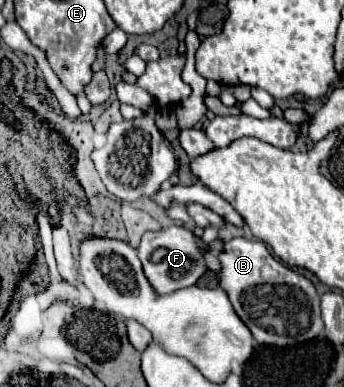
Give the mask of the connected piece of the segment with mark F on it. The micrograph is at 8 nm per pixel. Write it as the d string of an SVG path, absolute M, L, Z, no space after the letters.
M174 226L174 236L172 236L172 228L164 228L158 232L146 232L138 248L138 258L142 260L144 274L154 286L154 290L158 294L170 294L178 288L196 284L208 272L204 252L214 252L214 254L224 252L224 240L216 238L212 242L204 242L202 238L194 236L192 230L184 226Z

